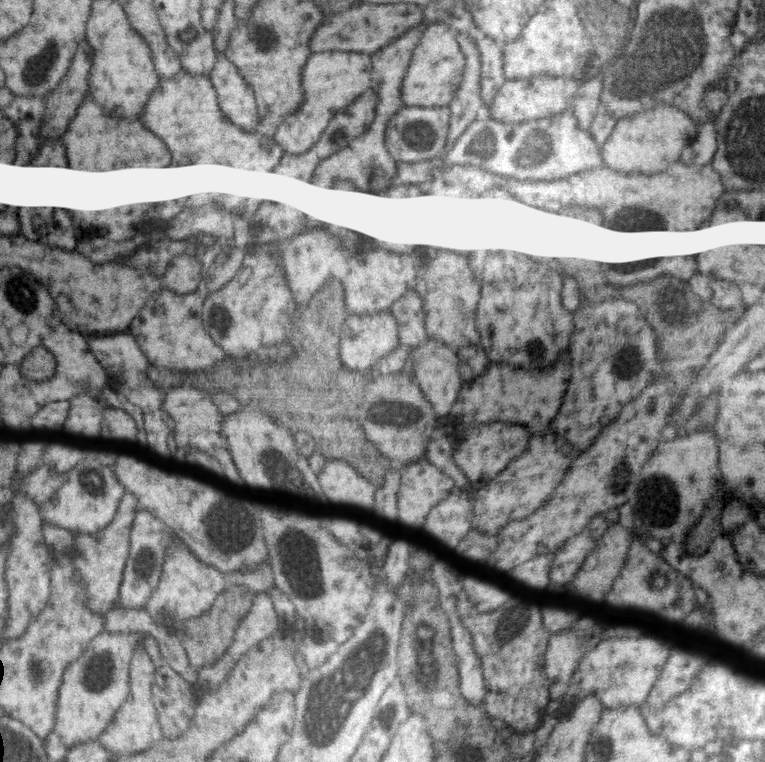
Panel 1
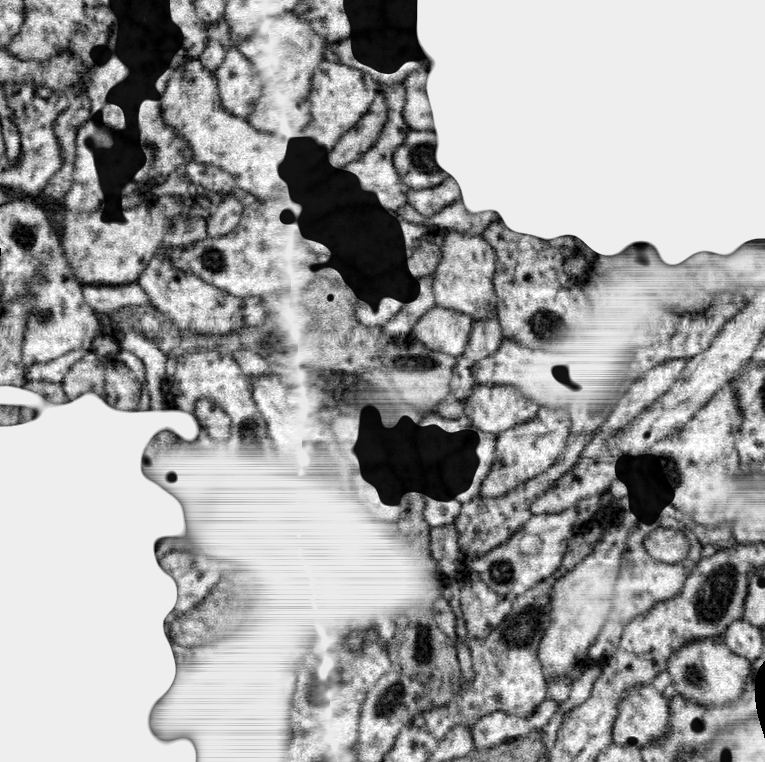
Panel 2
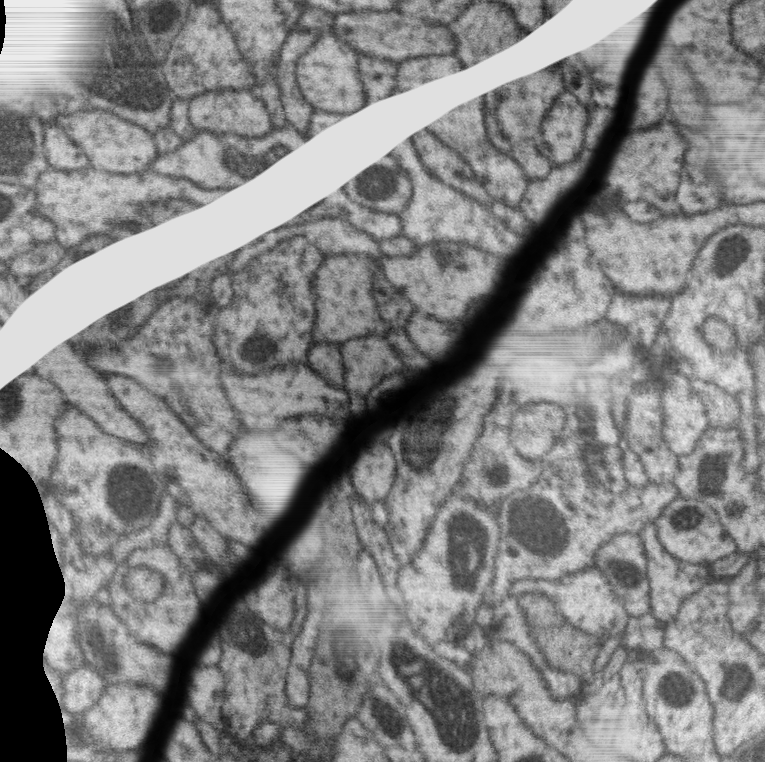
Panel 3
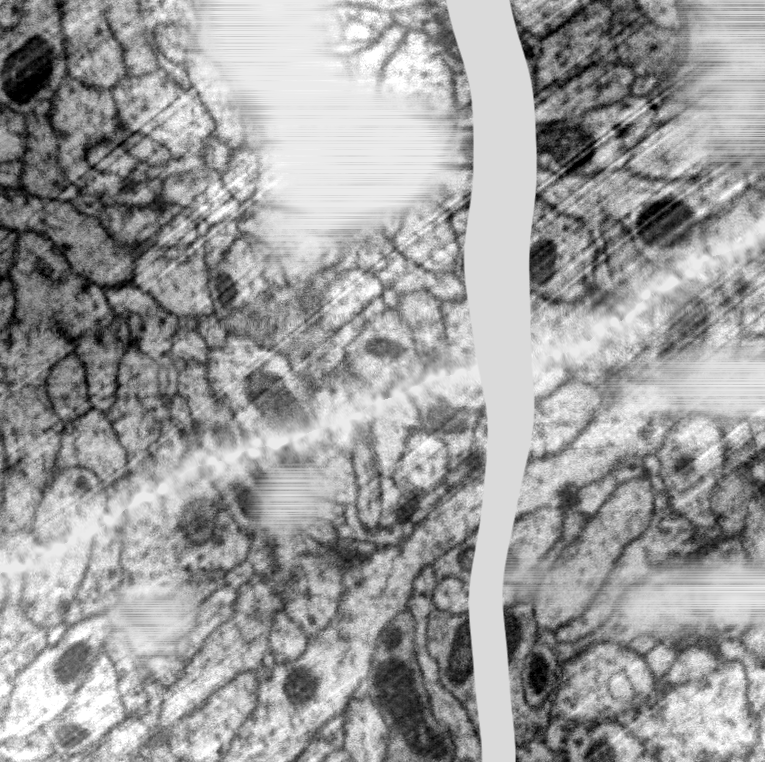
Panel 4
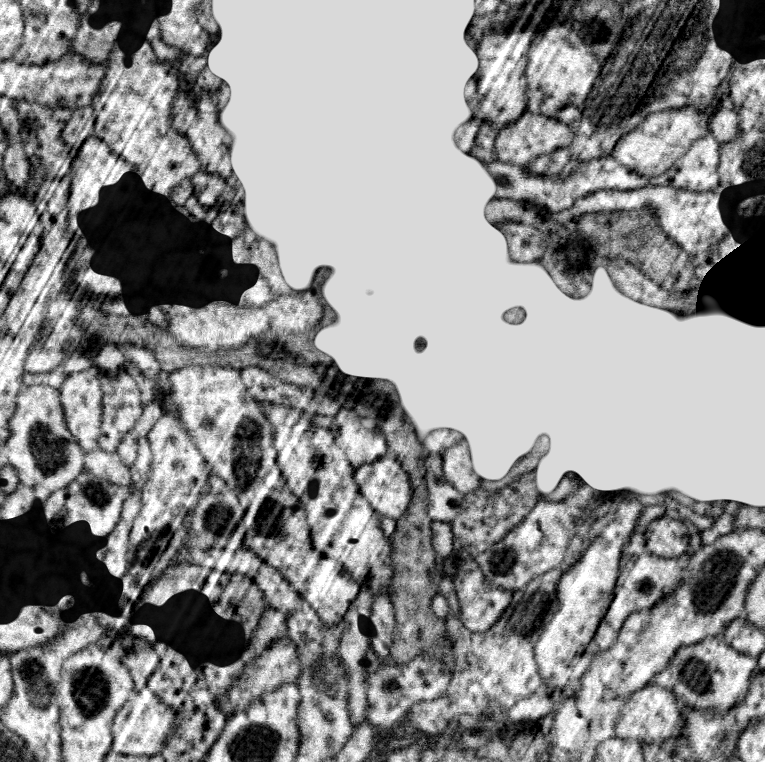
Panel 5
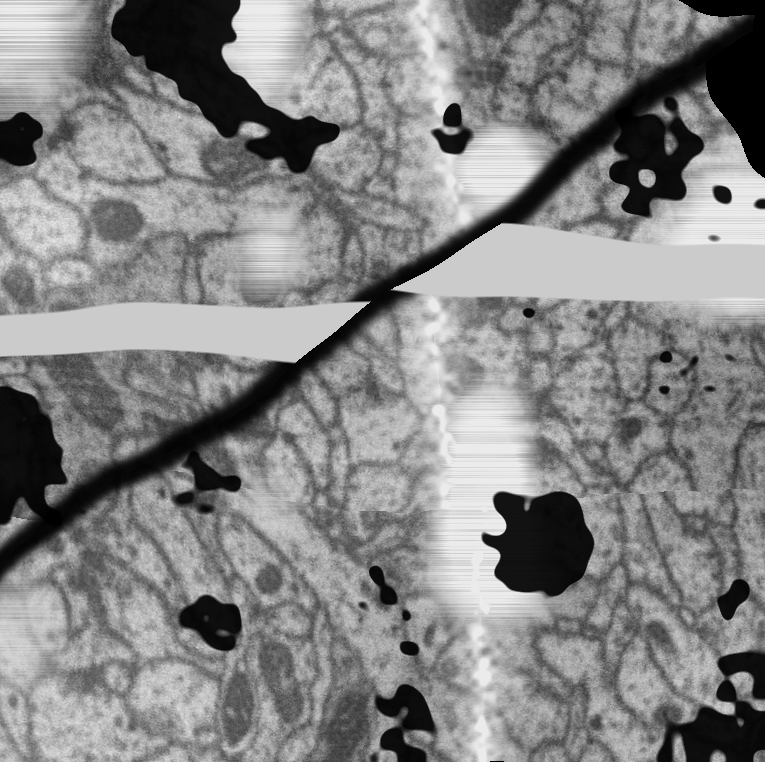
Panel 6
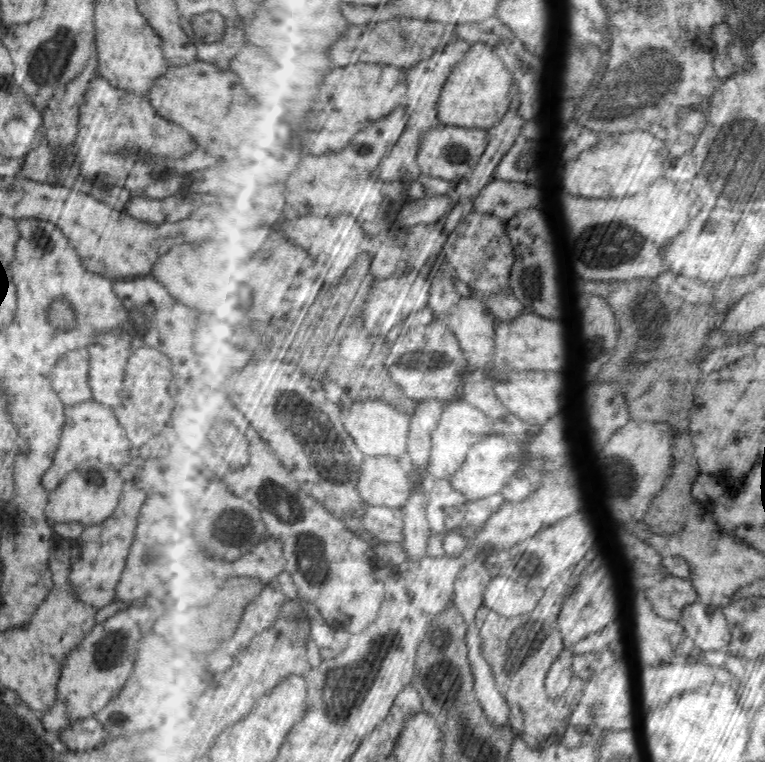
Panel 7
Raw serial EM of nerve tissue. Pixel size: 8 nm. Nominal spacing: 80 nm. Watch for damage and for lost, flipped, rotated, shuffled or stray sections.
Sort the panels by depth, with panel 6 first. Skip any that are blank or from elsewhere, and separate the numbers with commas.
6, 4, 7, 1, 3, 2, 5

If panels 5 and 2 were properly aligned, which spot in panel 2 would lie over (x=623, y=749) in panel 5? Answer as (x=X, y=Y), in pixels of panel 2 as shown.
(x=624, y=759)

